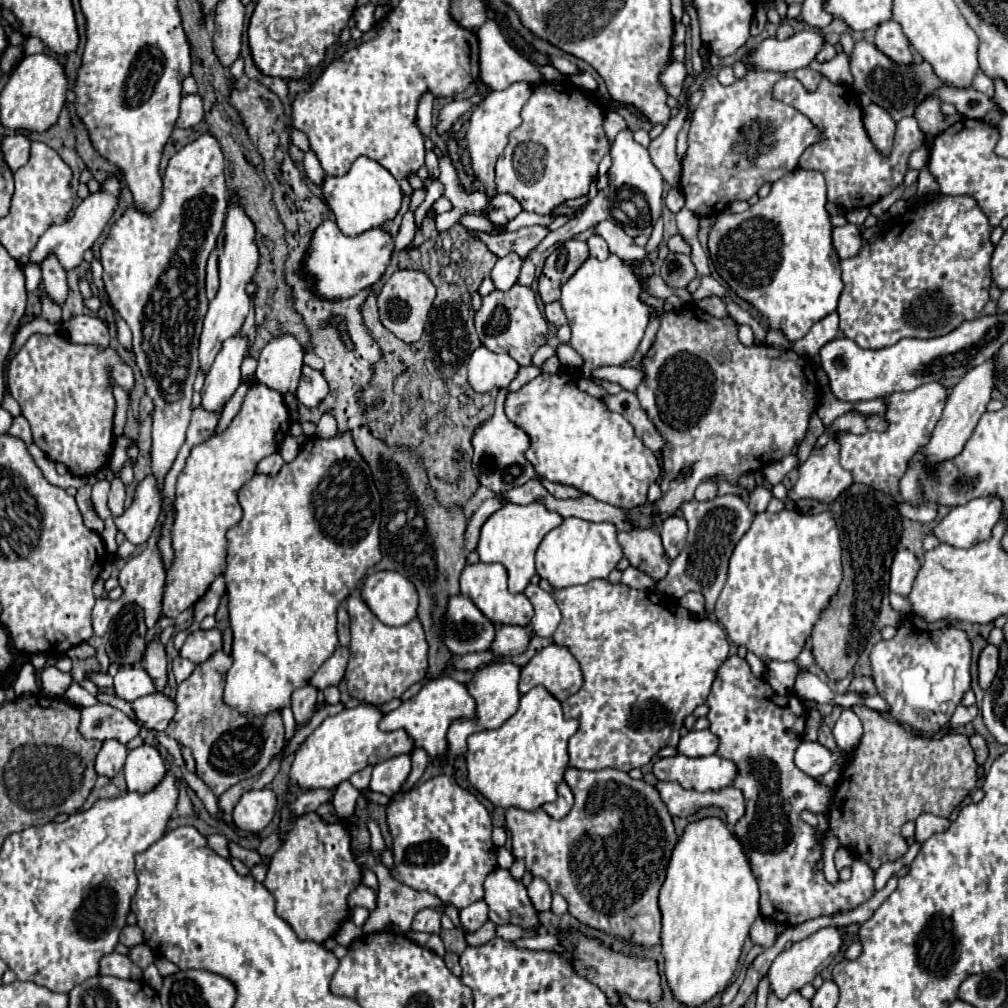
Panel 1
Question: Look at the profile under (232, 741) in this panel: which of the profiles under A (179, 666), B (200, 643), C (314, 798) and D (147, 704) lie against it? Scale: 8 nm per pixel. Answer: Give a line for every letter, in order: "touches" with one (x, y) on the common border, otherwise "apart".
A: touches (188, 675)
B: touches (212, 655)
C: apart
D: touches (174, 715)

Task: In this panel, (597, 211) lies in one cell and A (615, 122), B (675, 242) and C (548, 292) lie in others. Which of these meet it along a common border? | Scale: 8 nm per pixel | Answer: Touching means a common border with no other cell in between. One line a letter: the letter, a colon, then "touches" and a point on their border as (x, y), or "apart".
A: touches (617, 134)
B: apart
C: touches (564, 241)

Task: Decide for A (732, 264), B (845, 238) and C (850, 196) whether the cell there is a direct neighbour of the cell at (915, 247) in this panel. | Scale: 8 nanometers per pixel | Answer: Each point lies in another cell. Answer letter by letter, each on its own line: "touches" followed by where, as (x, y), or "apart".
A: touches (842, 282)
B: touches (856, 255)
C: apart

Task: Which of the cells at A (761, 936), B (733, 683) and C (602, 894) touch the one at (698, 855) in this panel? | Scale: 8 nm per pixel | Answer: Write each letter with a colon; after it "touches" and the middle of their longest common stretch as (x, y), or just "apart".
A: touches (751, 925)
B: touches (751, 868)
C: touches (659, 891)

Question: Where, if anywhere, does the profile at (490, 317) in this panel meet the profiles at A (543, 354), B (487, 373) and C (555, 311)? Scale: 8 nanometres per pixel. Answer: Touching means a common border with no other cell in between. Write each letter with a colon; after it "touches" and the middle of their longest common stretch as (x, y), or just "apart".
A: touches (536, 351)
B: touches (501, 352)
C: touches (545, 317)

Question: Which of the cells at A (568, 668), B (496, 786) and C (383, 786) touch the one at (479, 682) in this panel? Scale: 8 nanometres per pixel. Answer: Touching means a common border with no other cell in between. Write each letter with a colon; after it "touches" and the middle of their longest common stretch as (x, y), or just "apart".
A: touches (518, 682)
B: touches (493, 728)
C: apart

